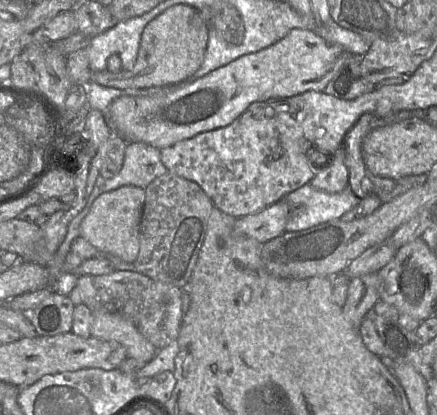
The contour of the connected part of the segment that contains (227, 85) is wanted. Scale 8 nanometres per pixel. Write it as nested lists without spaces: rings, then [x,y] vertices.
[[[296,28],[273,45],[243,55],[184,87],[152,96],[120,96],[112,102],[108,118],[127,142],[145,143],[161,150],[200,133],[228,126],[255,102],[289,98],[307,91],[324,91],[351,55],[328,42],[314,28]]]

